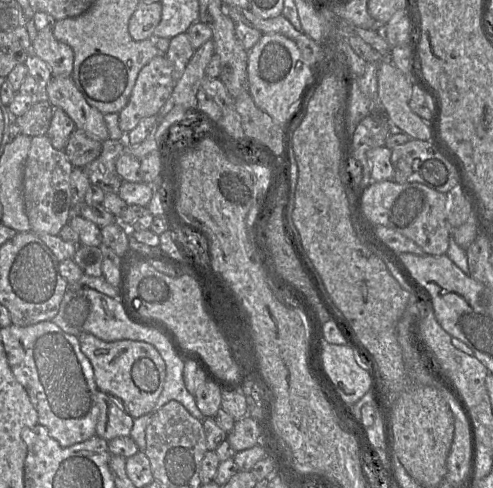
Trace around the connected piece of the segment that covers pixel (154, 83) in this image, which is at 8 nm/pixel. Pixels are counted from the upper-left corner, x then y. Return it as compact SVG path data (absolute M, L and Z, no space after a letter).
M159 53L140 70L128 103L119 112L120 129L128 133L142 118L157 115L174 86L172 64L165 53Z

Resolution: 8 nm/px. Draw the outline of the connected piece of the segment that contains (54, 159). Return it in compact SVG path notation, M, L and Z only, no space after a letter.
M47 135L31 138L31 145L24 167L23 194L26 214L31 231L59 235L60 230L69 222L69 211L72 201L71 172L74 166L62 150L55 149Z

